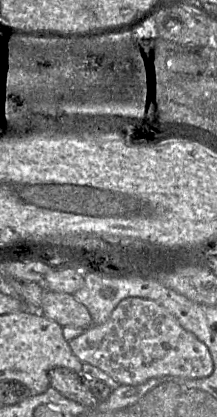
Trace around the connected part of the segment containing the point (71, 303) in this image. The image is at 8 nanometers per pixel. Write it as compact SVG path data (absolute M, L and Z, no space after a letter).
M54 291L43 293L41 314L61 326L88 328L92 318L88 309L73 295Z

